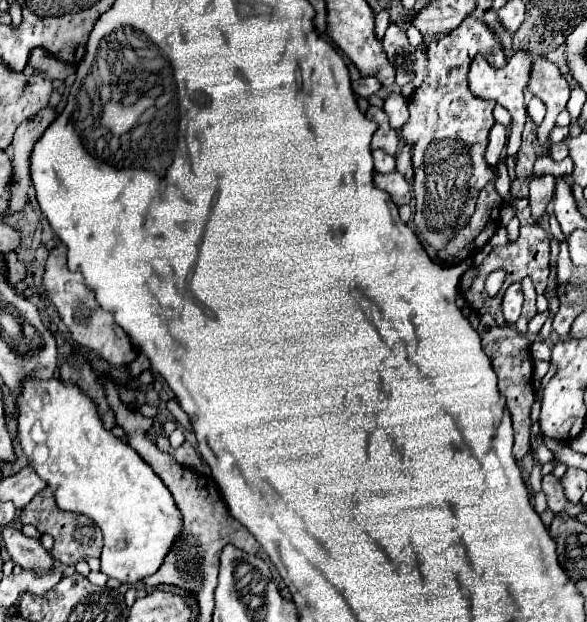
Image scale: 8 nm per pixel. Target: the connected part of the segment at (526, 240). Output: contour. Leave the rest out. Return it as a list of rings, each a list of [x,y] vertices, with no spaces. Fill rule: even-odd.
[[[527,224],[527,226],[521,226],[519,238],[517,238],[517,240],[509,242],[507,246],[495,246],[495,248],[491,250],[491,254],[481,262],[481,266],[471,266],[471,268],[461,276],[461,294],[463,294],[463,298],[465,298],[469,304],[471,304],[471,282],[485,282],[487,276],[489,276],[493,270],[501,268],[499,262],[503,262],[503,270],[506,272],[505,282],[503,282],[497,296],[491,298],[489,310],[487,310],[487,312],[495,316],[495,322],[497,322],[499,326],[503,326],[503,324],[506,323],[503,314],[501,314],[501,294],[505,293],[509,284],[521,282],[525,276],[531,276],[533,282],[535,282],[537,292],[539,292],[539,294],[545,292],[547,276],[549,276],[549,238],[547,238],[545,230],[543,230],[539,224]]]

